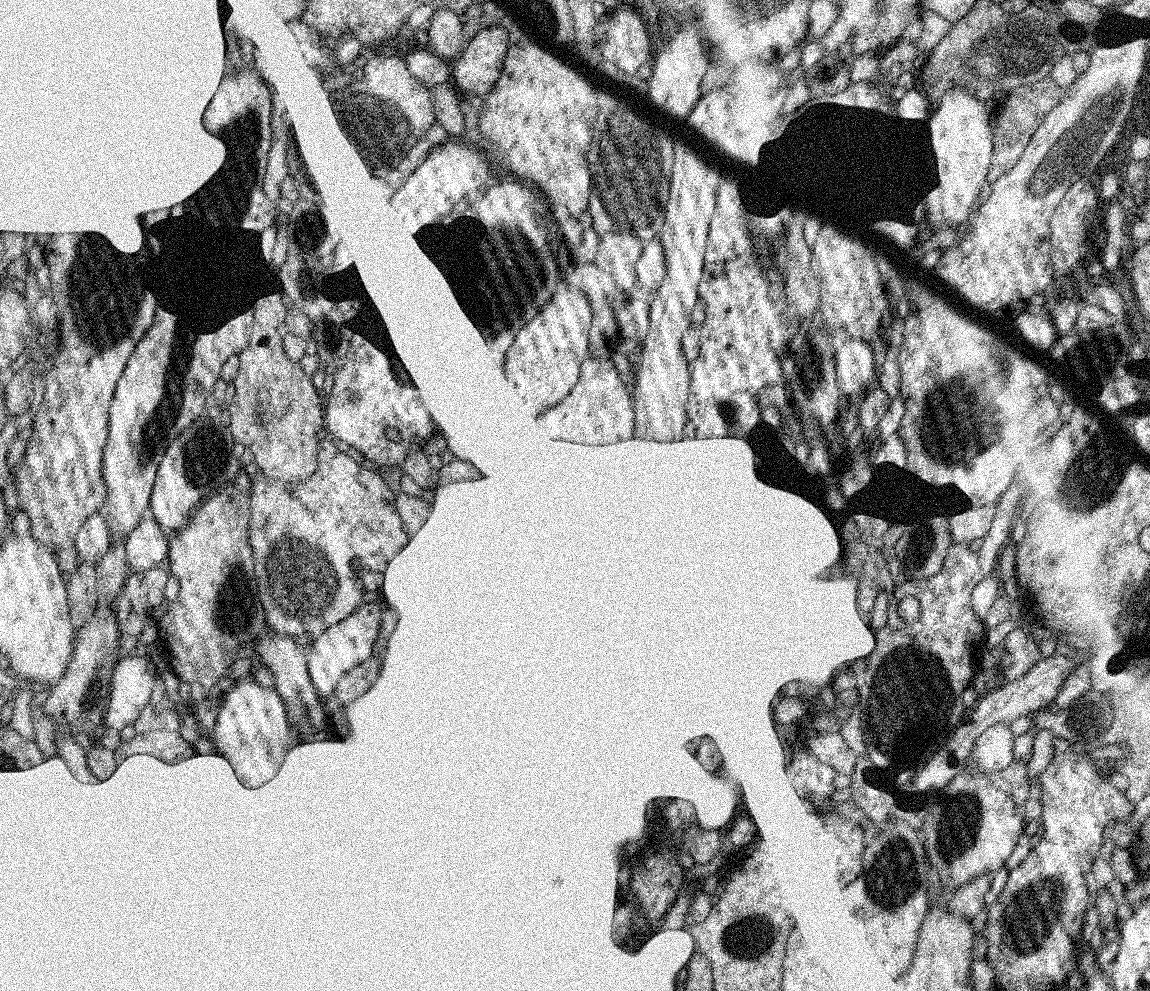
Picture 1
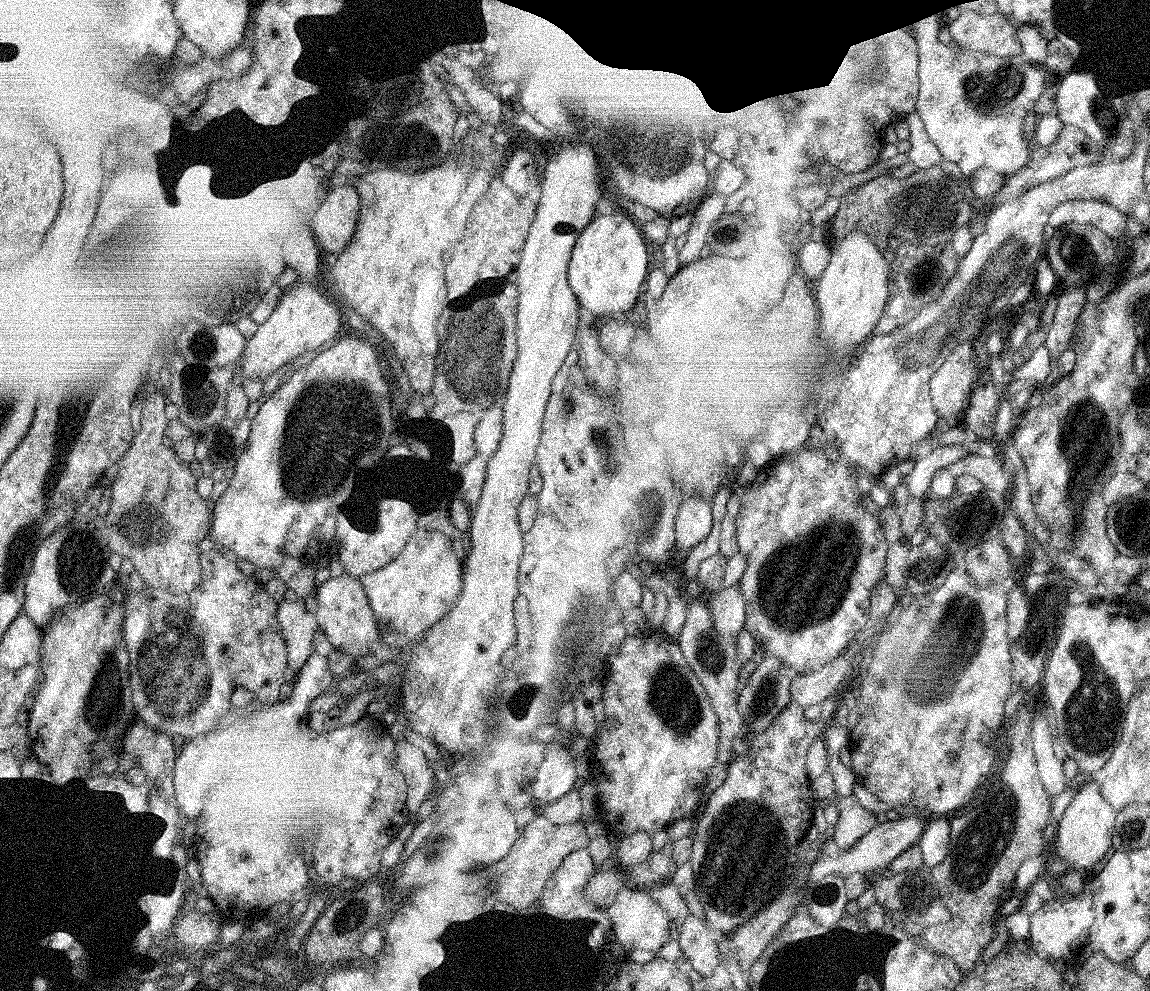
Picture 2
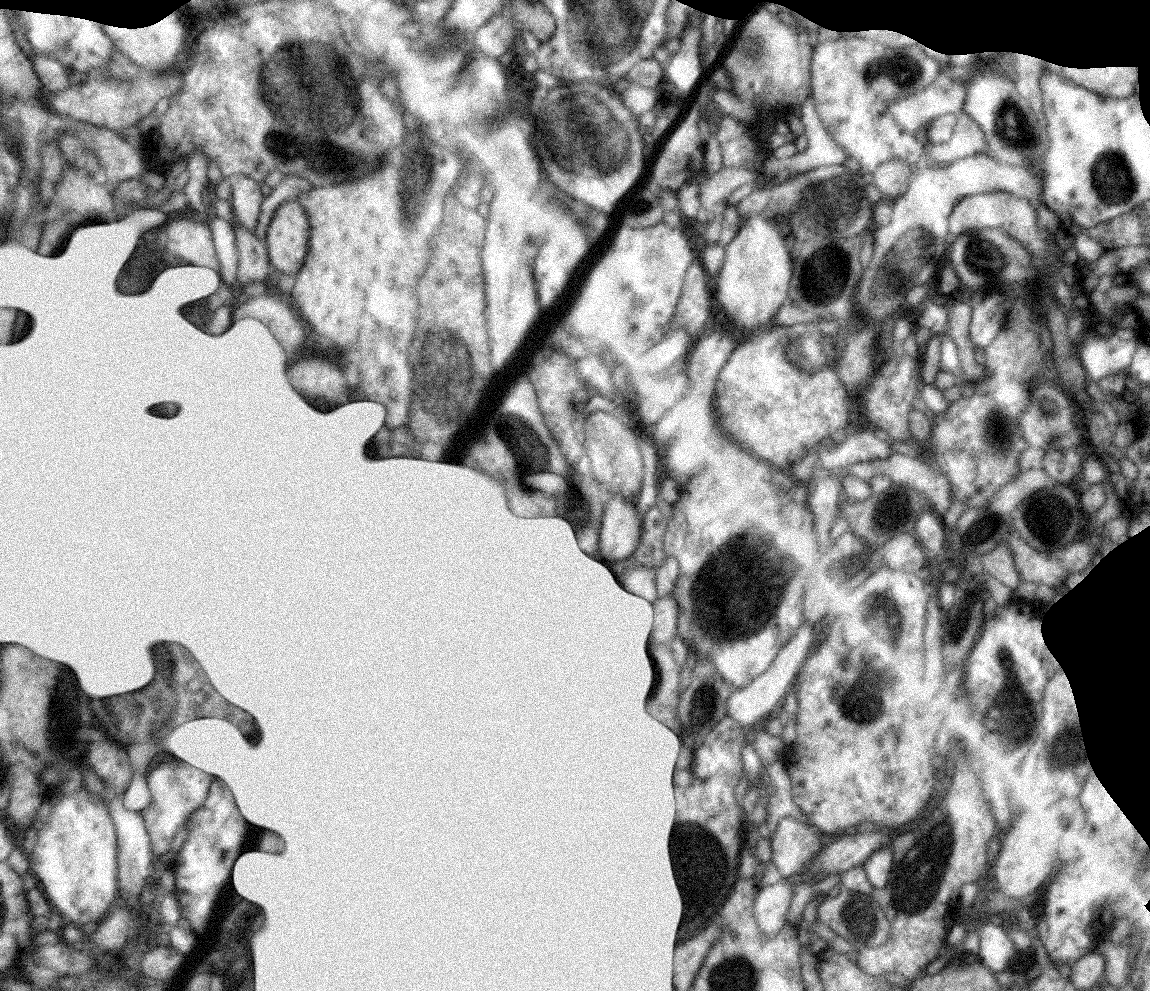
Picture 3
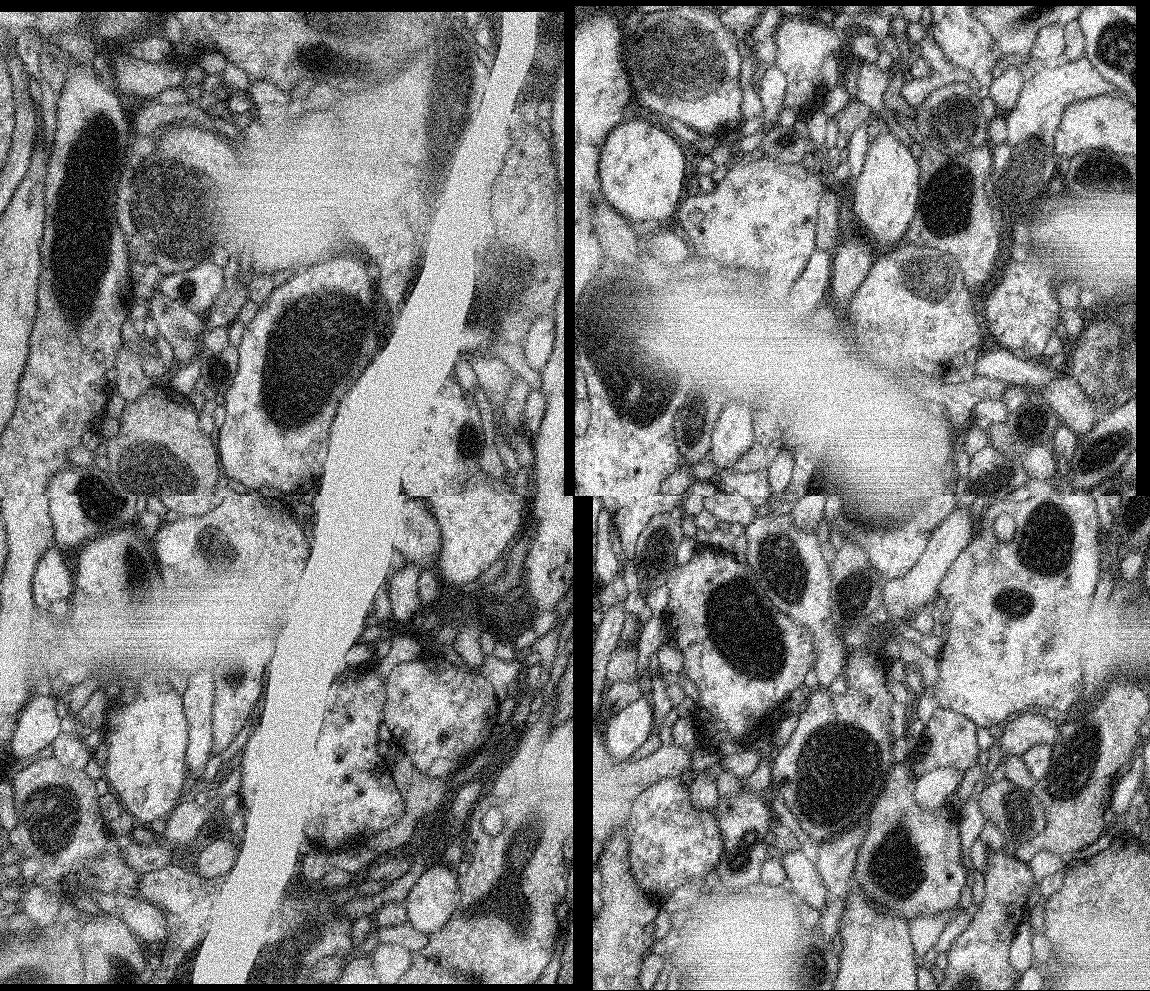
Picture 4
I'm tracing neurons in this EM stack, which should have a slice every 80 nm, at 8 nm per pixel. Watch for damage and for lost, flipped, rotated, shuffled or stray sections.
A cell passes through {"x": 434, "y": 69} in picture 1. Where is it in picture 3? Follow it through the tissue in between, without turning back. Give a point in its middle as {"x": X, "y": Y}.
{"x": 225, "y": 234}

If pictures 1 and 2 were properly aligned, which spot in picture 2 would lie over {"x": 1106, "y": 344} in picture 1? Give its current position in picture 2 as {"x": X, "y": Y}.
{"x": 977, "y": 511}

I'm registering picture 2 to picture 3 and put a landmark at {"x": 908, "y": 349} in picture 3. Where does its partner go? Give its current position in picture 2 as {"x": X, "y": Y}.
{"x": 1002, "y": 352}

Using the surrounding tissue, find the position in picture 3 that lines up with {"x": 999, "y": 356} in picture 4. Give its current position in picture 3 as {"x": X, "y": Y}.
{"x": 867, "y": 437}

